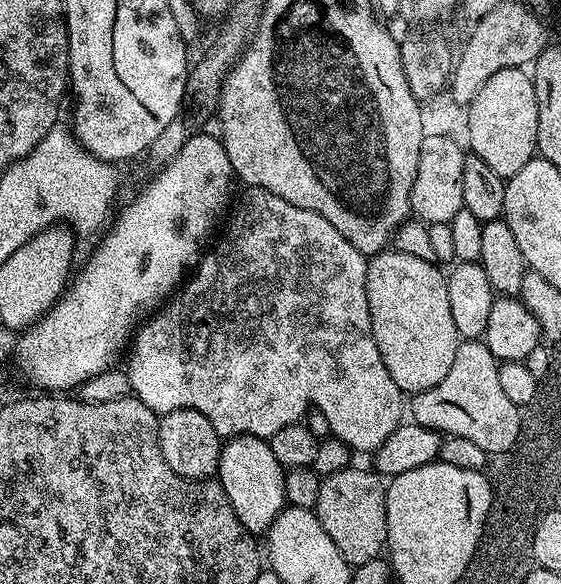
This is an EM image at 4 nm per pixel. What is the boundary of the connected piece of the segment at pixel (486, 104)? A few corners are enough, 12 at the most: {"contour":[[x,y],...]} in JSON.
{"contour":[[503,68],[479,88],[469,146],[508,180],[537,154],[533,79]]}

